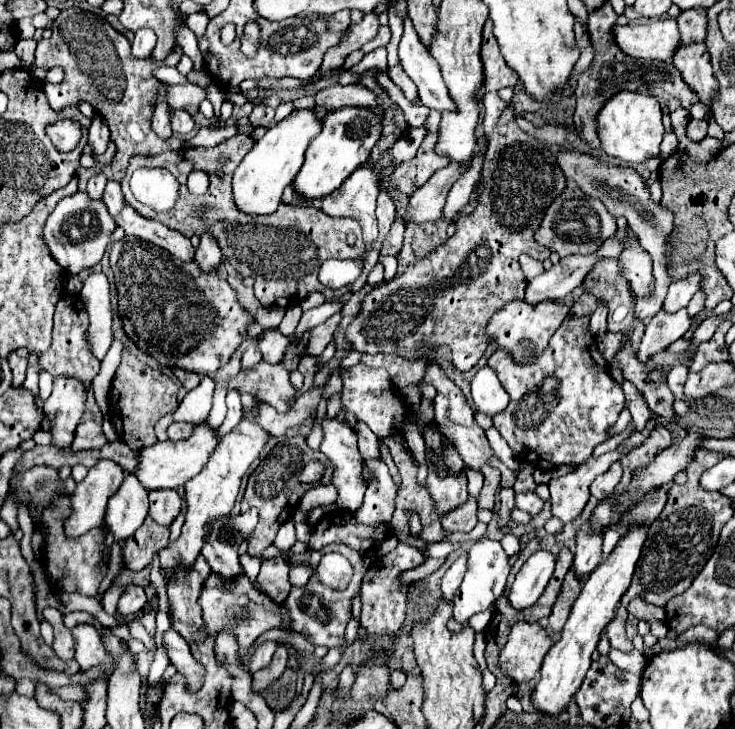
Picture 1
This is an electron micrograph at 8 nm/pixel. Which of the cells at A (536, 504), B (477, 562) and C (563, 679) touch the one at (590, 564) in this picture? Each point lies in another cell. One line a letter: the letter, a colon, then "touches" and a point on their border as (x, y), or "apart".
A: apart
B: apart
C: touches (593, 569)

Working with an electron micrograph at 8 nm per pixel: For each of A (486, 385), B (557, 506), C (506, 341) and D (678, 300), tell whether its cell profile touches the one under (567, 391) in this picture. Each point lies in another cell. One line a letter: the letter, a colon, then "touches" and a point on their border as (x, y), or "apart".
A: touches (502, 387)
B: touches (583, 461)
C: touches (539, 355)
D: apart

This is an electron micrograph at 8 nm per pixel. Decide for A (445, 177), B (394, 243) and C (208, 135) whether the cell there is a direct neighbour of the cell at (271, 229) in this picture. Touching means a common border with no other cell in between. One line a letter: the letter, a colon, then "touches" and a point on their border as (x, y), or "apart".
A: touches (428, 178)
B: touches (387, 234)
C: touches (211, 147)

